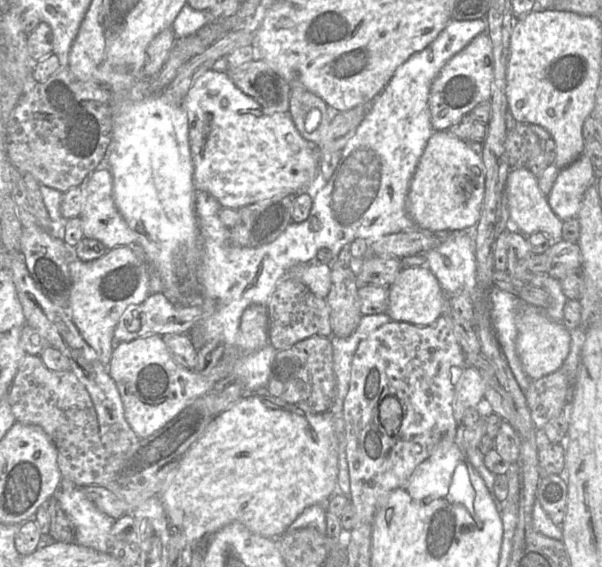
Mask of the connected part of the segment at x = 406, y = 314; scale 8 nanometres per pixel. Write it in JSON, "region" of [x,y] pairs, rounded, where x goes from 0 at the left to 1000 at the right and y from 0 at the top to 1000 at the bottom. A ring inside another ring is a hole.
{"region":[[[709,469],[669,473],[645,511],[646,538],[641,554],[651,566],[709,575],[741,550],[741,519],[724,487]]]}

